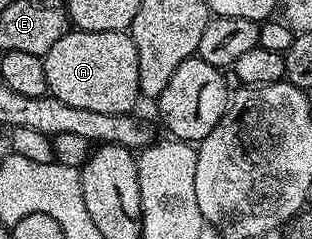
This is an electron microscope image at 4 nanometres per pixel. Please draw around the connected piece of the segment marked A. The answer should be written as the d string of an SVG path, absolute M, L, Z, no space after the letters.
M69 30L61 38L57 38L57 42L53 42L51 49L42 58L45 66L45 82L47 83L48 93L61 98L61 102L66 102L68 106L78 106L81 110L98 110L101 114L131 114L136 111L135 103L141 100L139 91L139 55L137 54L137 46L133 42L133 38L126 31L93 33Z

